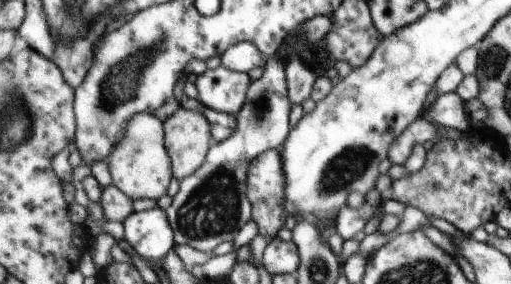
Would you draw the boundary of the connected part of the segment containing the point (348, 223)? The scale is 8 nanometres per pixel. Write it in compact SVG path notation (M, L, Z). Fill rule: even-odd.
M377 188L371 189L369 194L364 195L364 199L362 207L356 209L345 206L332 215L334 225L344 240L353 239L359 231L364 231L367 222L375 211L381 208L384 201Z

